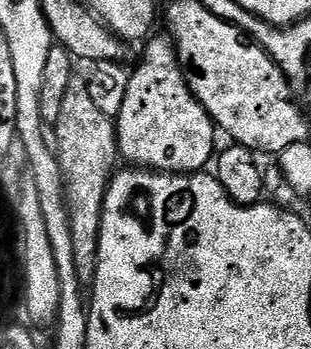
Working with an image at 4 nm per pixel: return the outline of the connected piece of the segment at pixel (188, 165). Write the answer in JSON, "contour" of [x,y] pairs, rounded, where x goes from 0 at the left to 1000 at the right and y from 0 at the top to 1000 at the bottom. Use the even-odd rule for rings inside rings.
{"contour":[[[486,106],[466,123],[469,158],[457,181],[428,195],[415,215],[418,238],[408,275],[399,278],[395,307],[373,335],[379,387],[379,438],[408,467],[444,481],[518,487],[527,499],[633,499],[659,490],[678,473],[695,441],[688,384],[695,364],[675,327],[640,298],[630,275],[598,249],[598,215],[585,206],[585,186],[572,181],[572,158],[559,152],[559,123],[543,106]]]}

